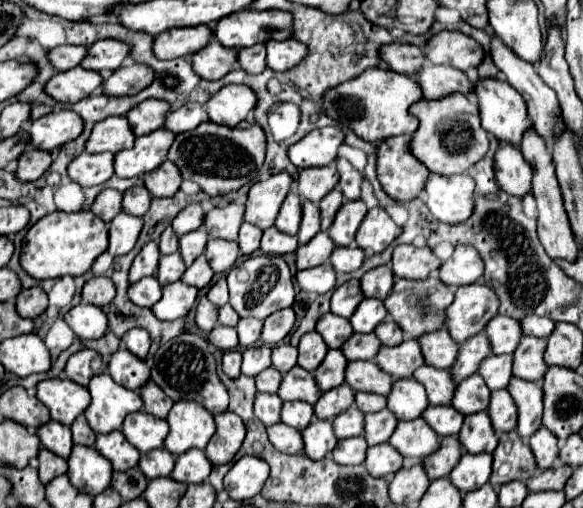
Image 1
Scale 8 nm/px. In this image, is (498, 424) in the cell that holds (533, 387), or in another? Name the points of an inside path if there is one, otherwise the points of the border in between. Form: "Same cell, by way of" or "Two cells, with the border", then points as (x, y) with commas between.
Two cells, with the border (506, 389), (509, 392), (509, 395), (512, 397), (512, 400), (514, 401), (514, 404), (517, 408), (518, 419), (515, 431)

